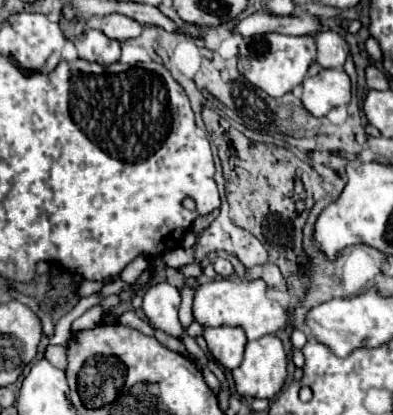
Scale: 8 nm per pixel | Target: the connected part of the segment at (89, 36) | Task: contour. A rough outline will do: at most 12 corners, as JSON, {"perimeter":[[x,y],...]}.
{"perimeter":[[87,29],[75,37],[81,59],[111,65],[121,43]]}

